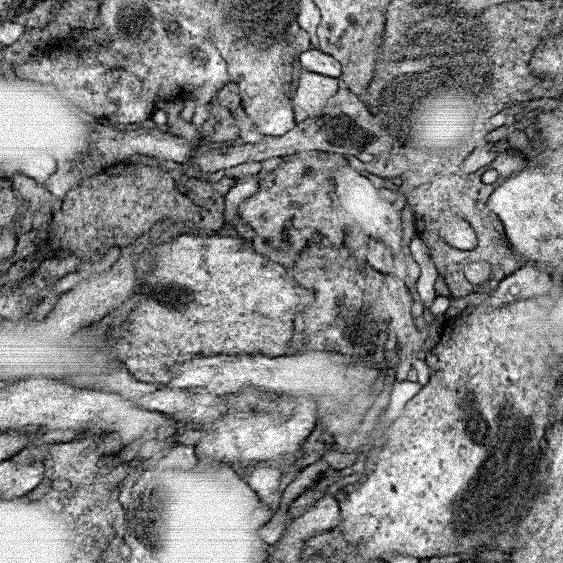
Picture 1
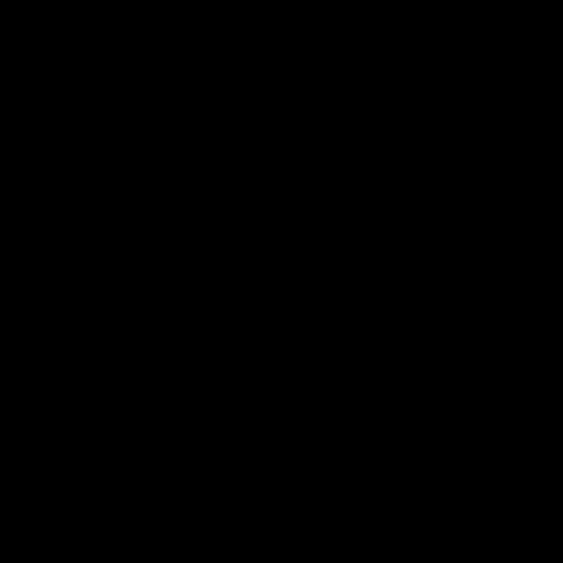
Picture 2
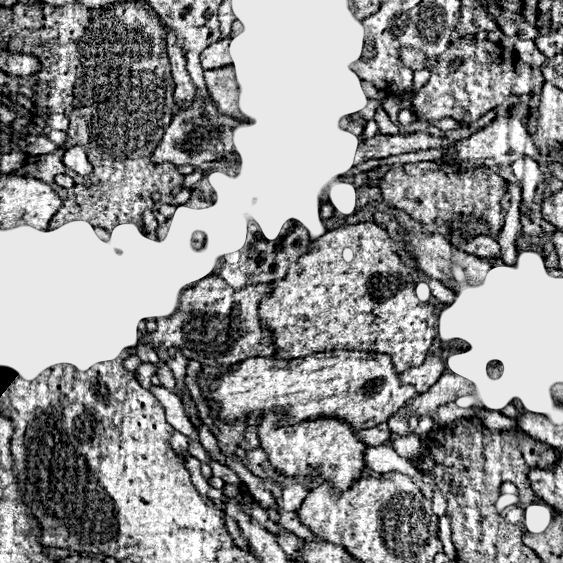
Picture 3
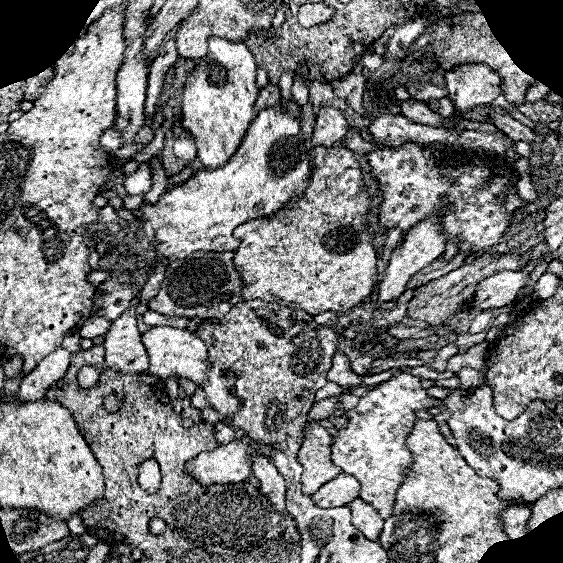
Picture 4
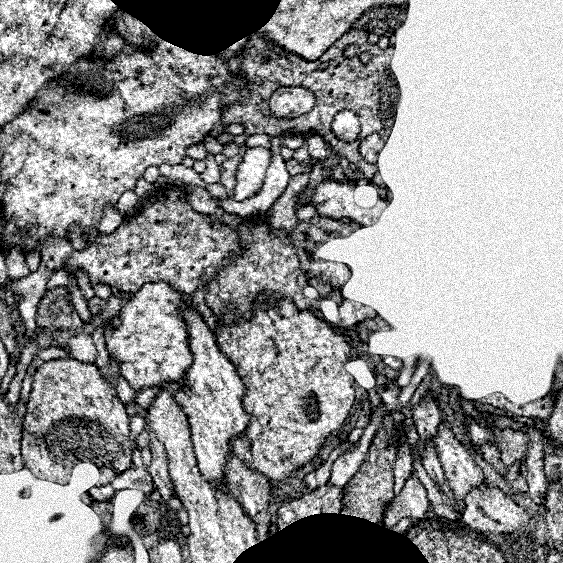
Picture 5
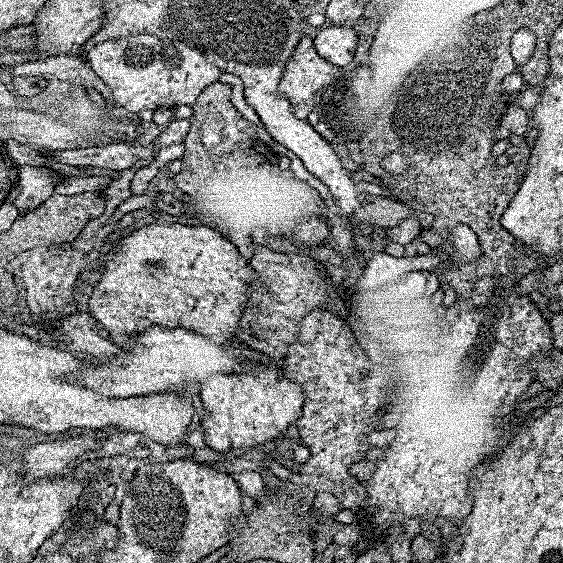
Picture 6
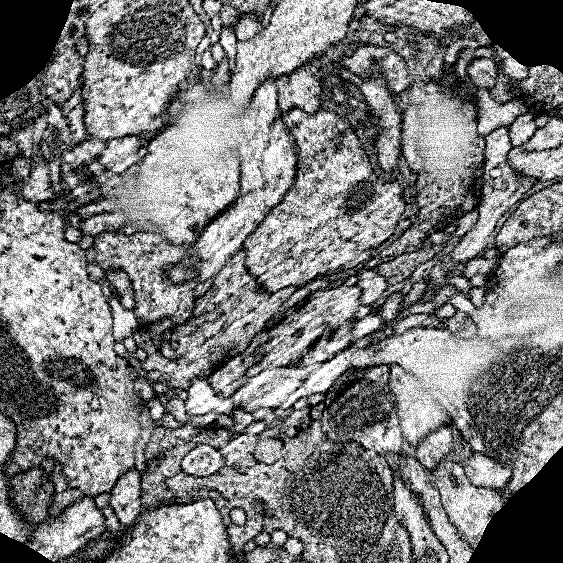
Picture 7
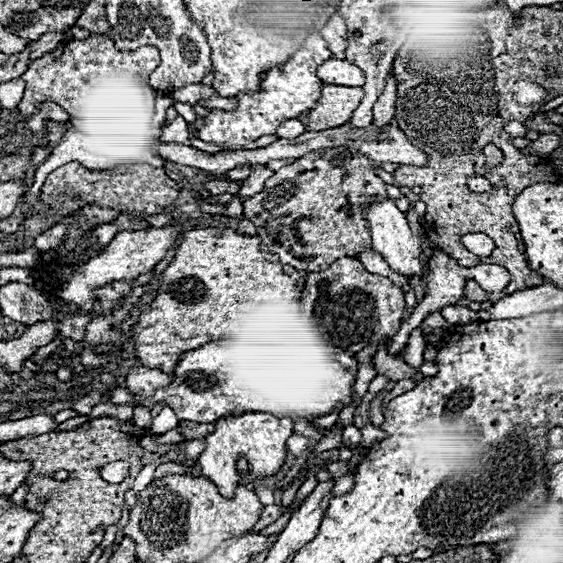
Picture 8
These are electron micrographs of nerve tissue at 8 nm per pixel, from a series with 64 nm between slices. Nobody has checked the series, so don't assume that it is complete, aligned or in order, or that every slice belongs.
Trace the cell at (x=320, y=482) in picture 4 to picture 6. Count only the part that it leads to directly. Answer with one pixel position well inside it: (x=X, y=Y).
(x=305, y=73)

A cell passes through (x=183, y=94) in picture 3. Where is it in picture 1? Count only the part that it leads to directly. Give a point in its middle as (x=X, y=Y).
(x=364, y=57)

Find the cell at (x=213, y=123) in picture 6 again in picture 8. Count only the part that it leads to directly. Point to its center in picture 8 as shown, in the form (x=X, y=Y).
(x=138, y=14)

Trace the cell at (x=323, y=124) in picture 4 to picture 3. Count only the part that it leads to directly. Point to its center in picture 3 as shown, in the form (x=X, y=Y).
(x=426, y=375)

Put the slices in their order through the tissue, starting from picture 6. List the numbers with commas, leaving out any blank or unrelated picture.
6, 5, 7, 1, 3, 8, 4

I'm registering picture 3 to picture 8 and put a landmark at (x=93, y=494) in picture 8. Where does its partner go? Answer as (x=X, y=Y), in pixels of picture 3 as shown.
(x=475, y=512)

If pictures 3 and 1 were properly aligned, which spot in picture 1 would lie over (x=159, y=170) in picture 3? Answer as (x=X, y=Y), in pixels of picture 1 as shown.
(x=396, y=160)

